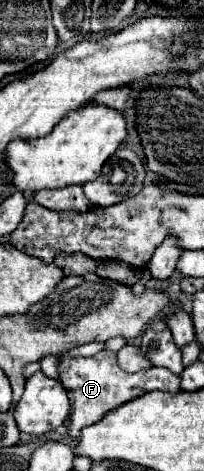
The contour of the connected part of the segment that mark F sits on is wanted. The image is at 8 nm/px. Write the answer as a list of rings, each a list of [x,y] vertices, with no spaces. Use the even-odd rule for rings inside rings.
[[[103,350],[91,358],[61,354],[57,370],[59,370],[59,382],[67,390],[67,396],[71,402],[69,436],[75,440],[79,438],[79,432],[85,426],[99,422],[107,412],[123,406],[129,400],[135,400],[153,390],[165,390],[165,392],[181,390],[181,386],[179,386],[181,378],[173,372],[167,372],[167,368],[149,368],[149,370],[141,370],[135,374],[123,372],[117,364],[117,354],[109,352],[109,350]]]

